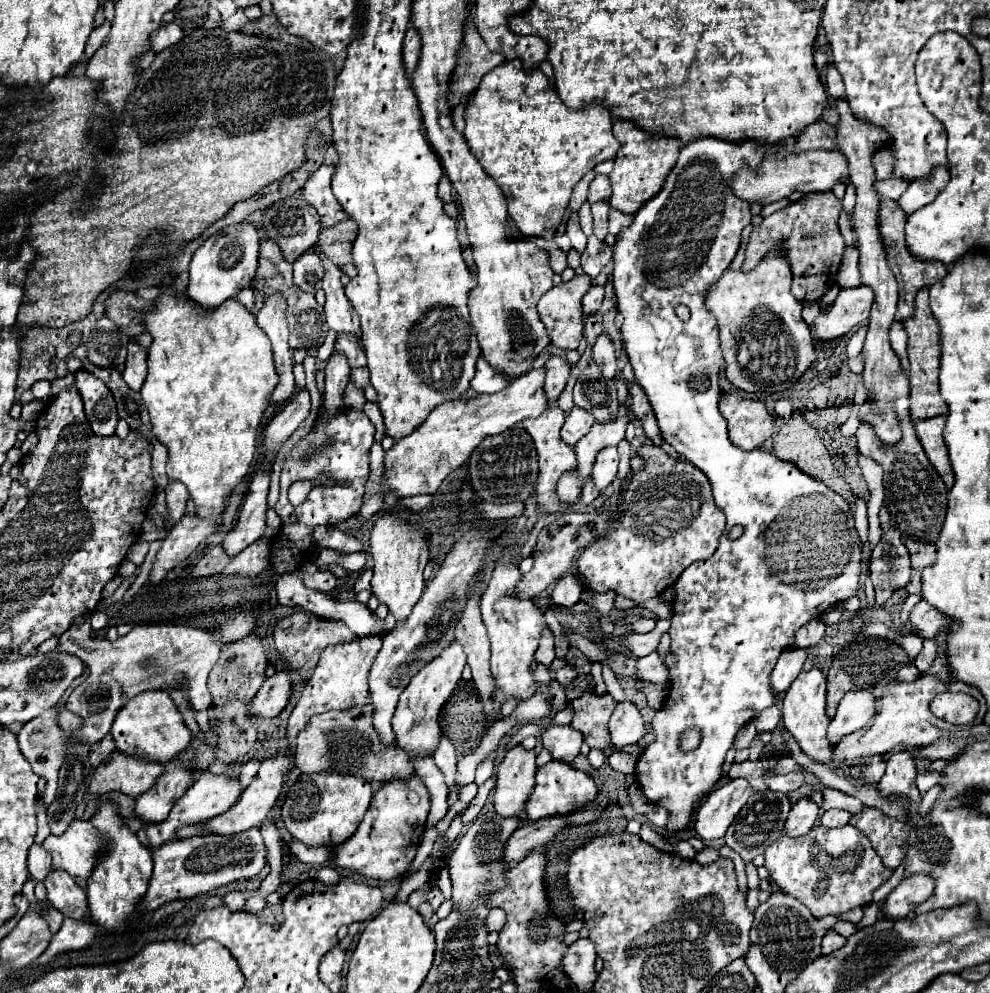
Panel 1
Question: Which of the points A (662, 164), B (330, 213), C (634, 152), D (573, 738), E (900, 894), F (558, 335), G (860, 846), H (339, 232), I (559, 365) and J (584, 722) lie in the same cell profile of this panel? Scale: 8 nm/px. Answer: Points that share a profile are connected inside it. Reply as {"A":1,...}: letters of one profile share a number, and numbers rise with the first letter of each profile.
{"A":1,"B":2,"C":1,"D":3,"E":4,"F":5,"G":6,"H":7,"I":8,"J":9}

